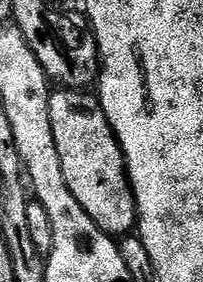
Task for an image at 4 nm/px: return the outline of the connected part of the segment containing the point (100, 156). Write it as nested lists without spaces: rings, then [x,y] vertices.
[[[57,88],[49,95],[49,111],[51,112],[51,128],[55,132],[55,148],[59,148],[59,164],[63,164],[63,176],[67,179],[67,188],[71,188],[71,196],[83,204],[83,212],[95,220],[95,224],[105,234],[125,236],[137,225],[137,205],[133,189],[129,183],[129,173],[125,167],[125,157],[121,151],[119,140],[101,111],[101,103],[92,93],[84,90]]]

